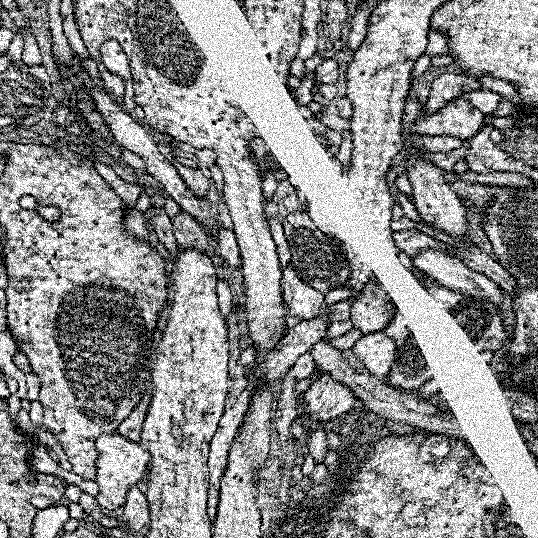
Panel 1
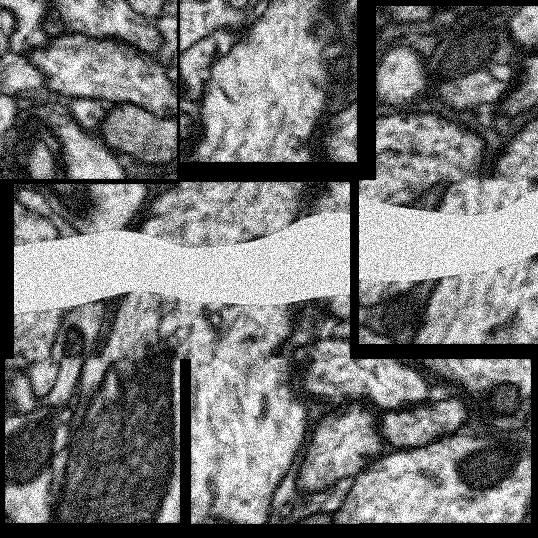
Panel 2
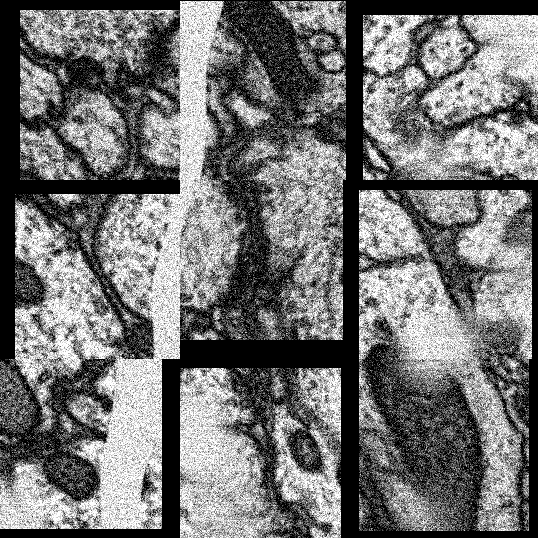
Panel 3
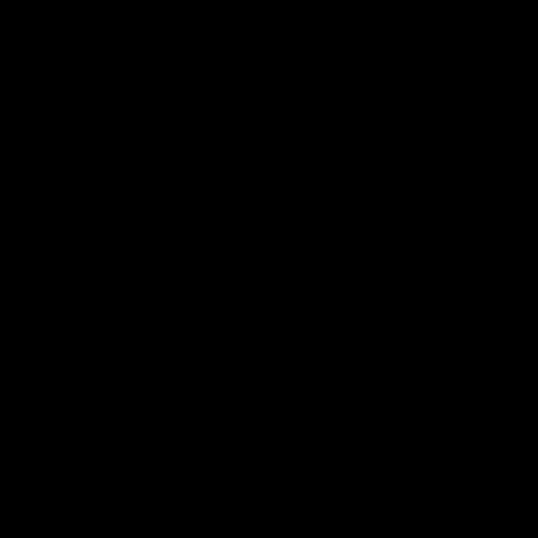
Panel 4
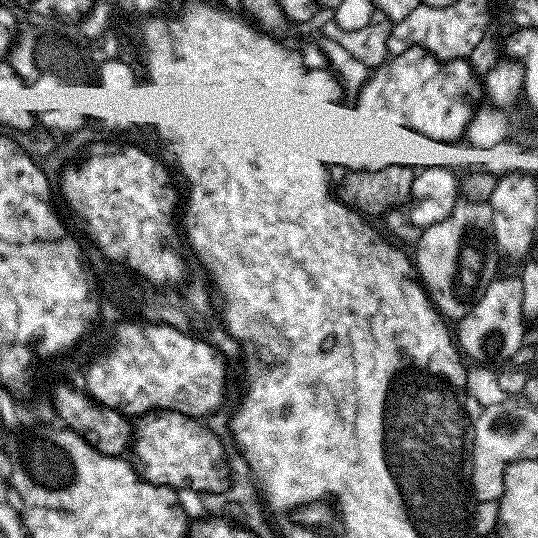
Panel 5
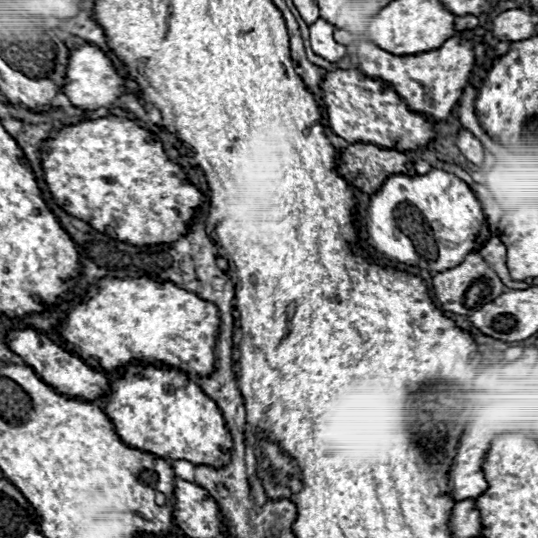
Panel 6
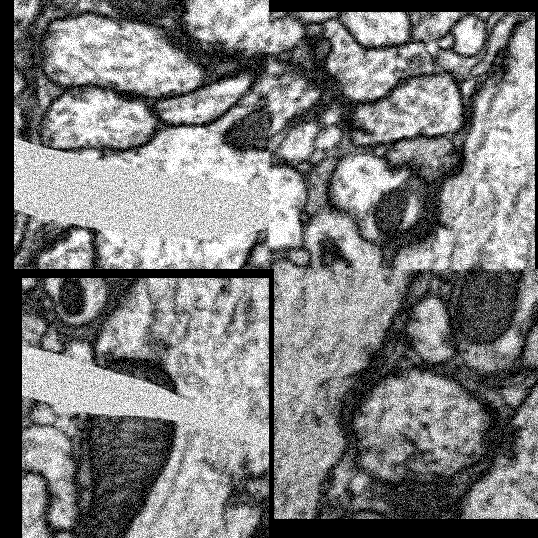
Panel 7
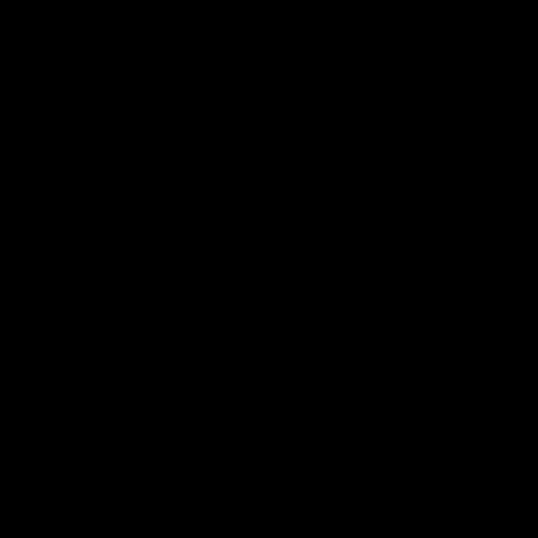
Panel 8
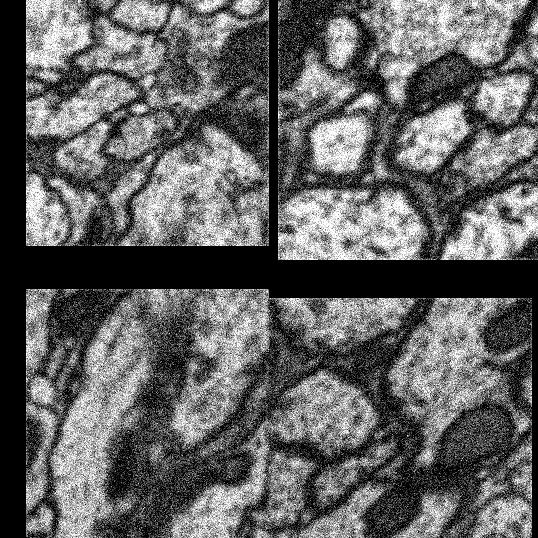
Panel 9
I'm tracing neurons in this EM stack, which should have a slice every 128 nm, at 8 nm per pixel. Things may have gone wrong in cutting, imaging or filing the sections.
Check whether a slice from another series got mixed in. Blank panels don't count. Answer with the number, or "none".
1

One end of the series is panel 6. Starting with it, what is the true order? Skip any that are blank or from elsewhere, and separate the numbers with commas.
6, 7, 5, 2, 3, 9

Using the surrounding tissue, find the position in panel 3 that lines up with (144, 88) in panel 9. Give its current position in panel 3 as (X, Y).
(452, 143)

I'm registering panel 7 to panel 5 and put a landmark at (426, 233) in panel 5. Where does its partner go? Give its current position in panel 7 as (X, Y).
(368, 212)

